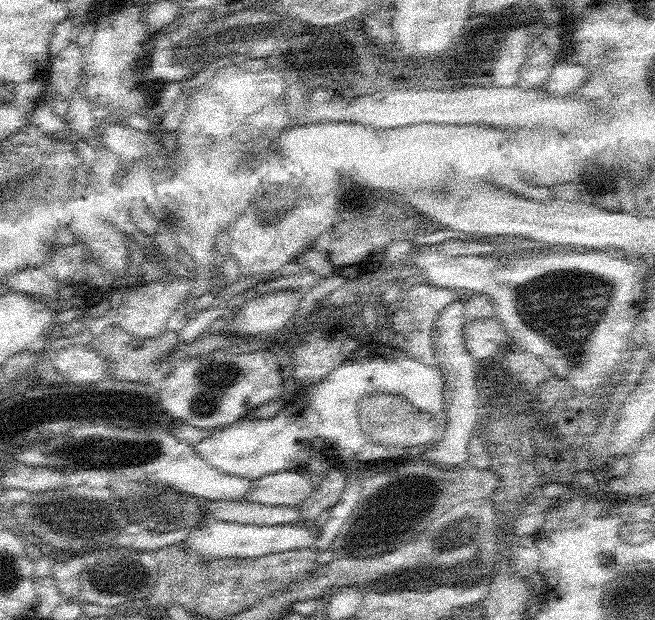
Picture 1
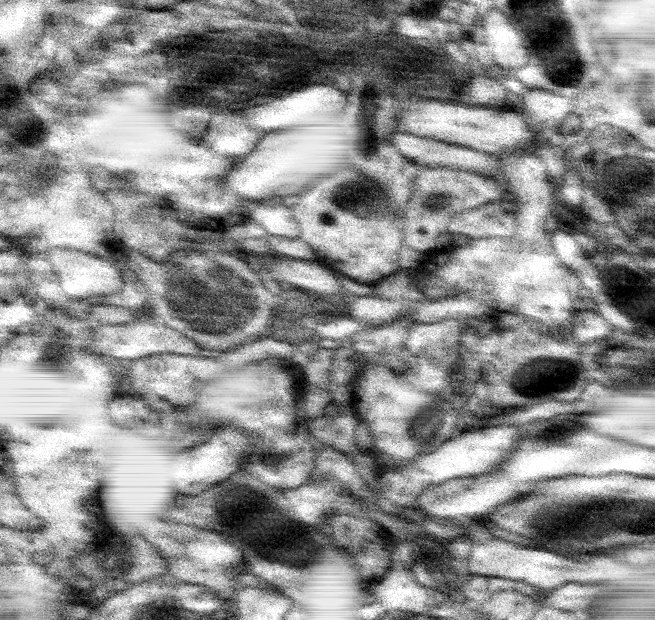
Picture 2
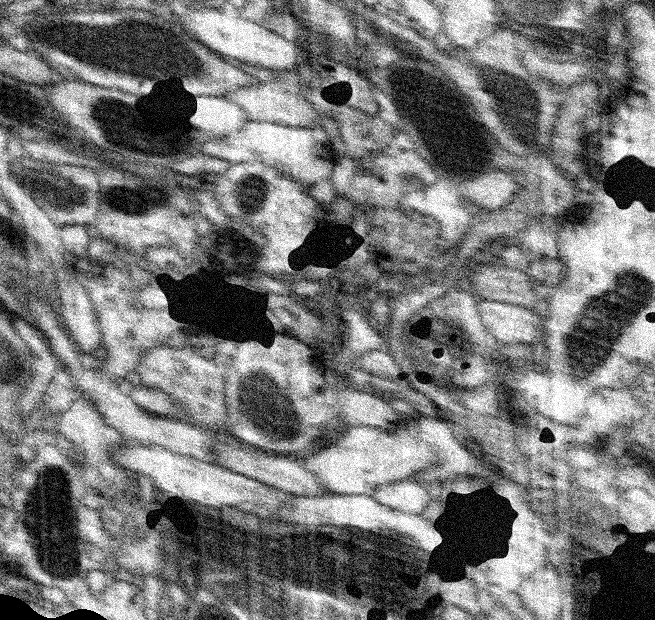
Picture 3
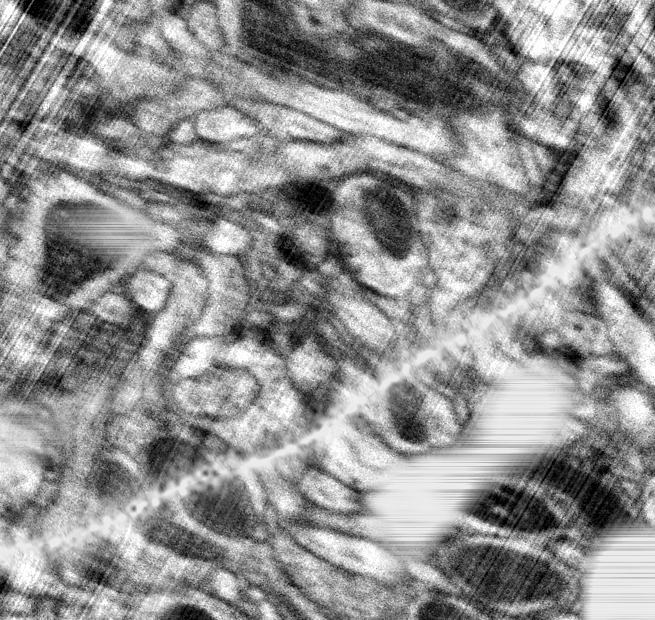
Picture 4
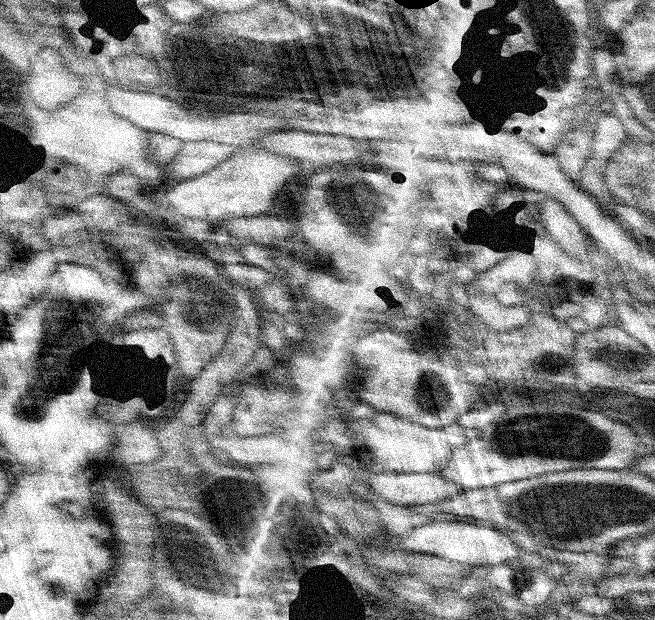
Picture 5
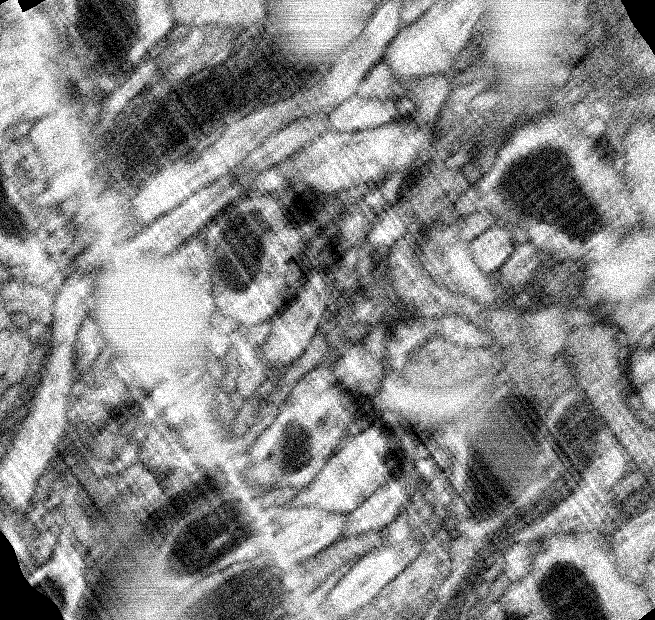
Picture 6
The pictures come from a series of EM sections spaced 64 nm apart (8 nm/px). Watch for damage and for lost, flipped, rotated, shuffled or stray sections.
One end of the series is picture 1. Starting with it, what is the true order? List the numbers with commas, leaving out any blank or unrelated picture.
1, 4, 6, 5, 3, 2

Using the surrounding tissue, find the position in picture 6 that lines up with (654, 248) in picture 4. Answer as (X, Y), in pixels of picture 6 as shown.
(0, 335)

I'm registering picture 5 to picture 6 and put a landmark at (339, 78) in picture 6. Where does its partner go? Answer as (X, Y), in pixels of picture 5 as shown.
(184, 120)

